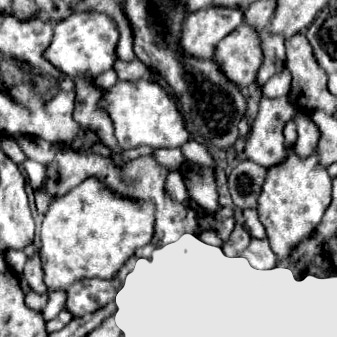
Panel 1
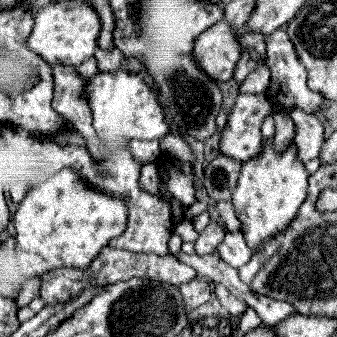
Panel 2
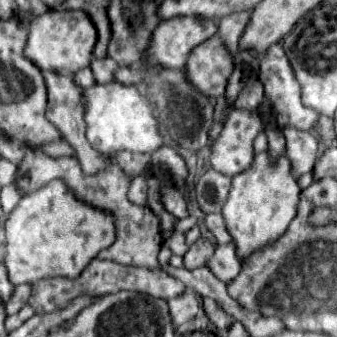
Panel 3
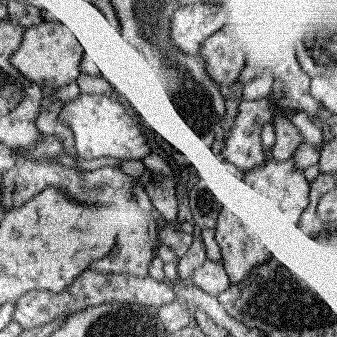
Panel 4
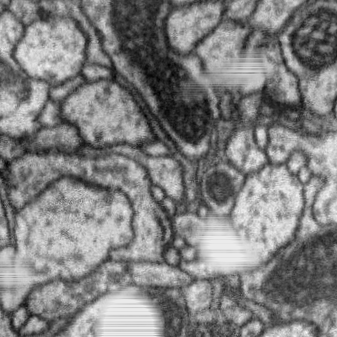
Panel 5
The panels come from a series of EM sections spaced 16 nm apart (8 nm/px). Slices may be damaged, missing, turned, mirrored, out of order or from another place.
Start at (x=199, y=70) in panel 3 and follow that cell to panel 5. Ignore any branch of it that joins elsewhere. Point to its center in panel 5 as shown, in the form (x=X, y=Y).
(x=220, y=52)

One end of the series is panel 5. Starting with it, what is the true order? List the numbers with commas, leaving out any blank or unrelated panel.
5, 4, 1, 2, 3

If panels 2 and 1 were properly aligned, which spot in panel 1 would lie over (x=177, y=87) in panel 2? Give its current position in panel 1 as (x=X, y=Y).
(x=198, y=93)

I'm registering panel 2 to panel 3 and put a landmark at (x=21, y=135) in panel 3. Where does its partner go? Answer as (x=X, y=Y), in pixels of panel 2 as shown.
(x=29, y=125)

